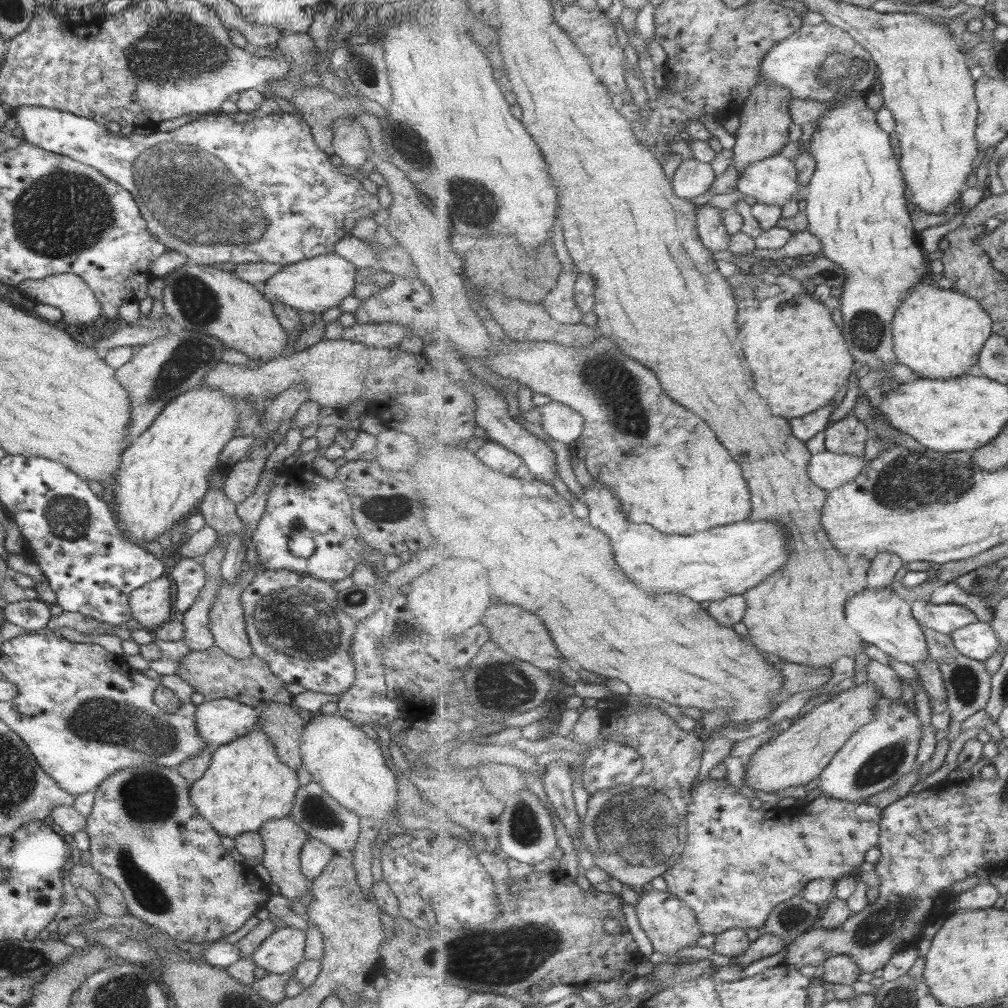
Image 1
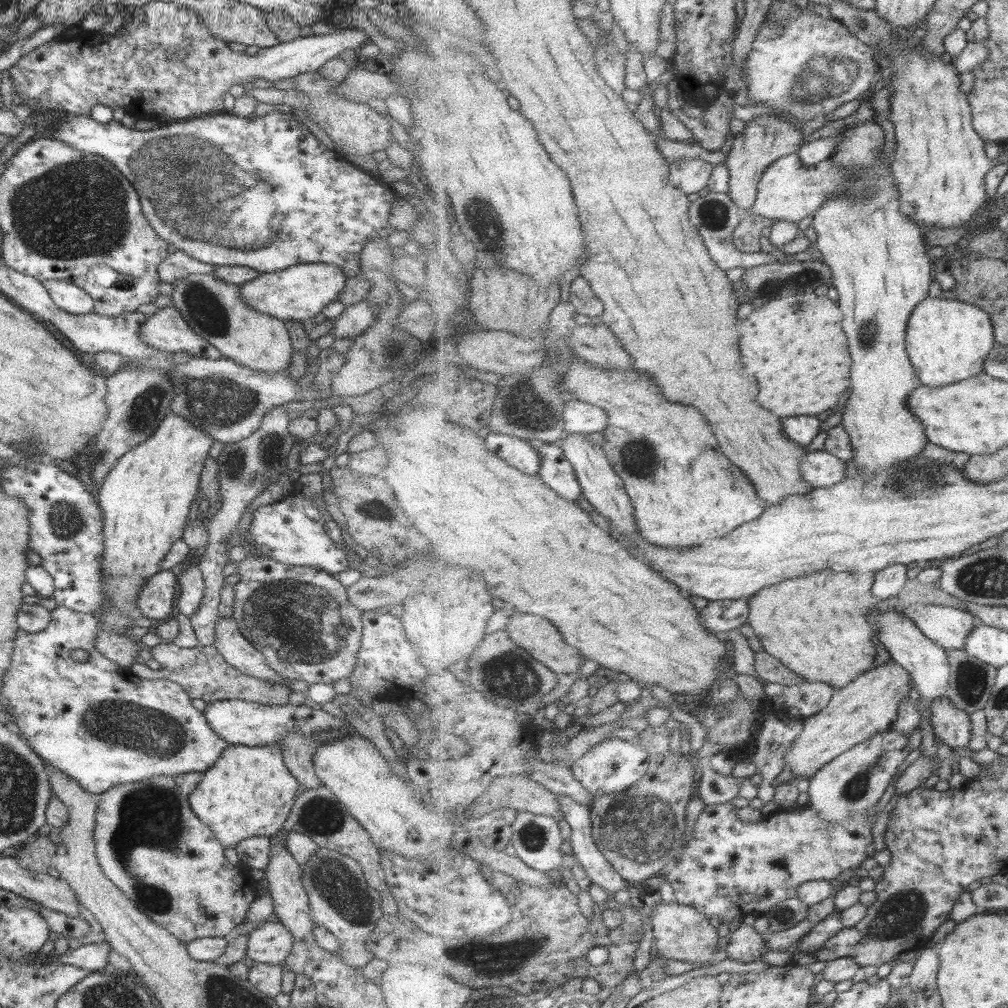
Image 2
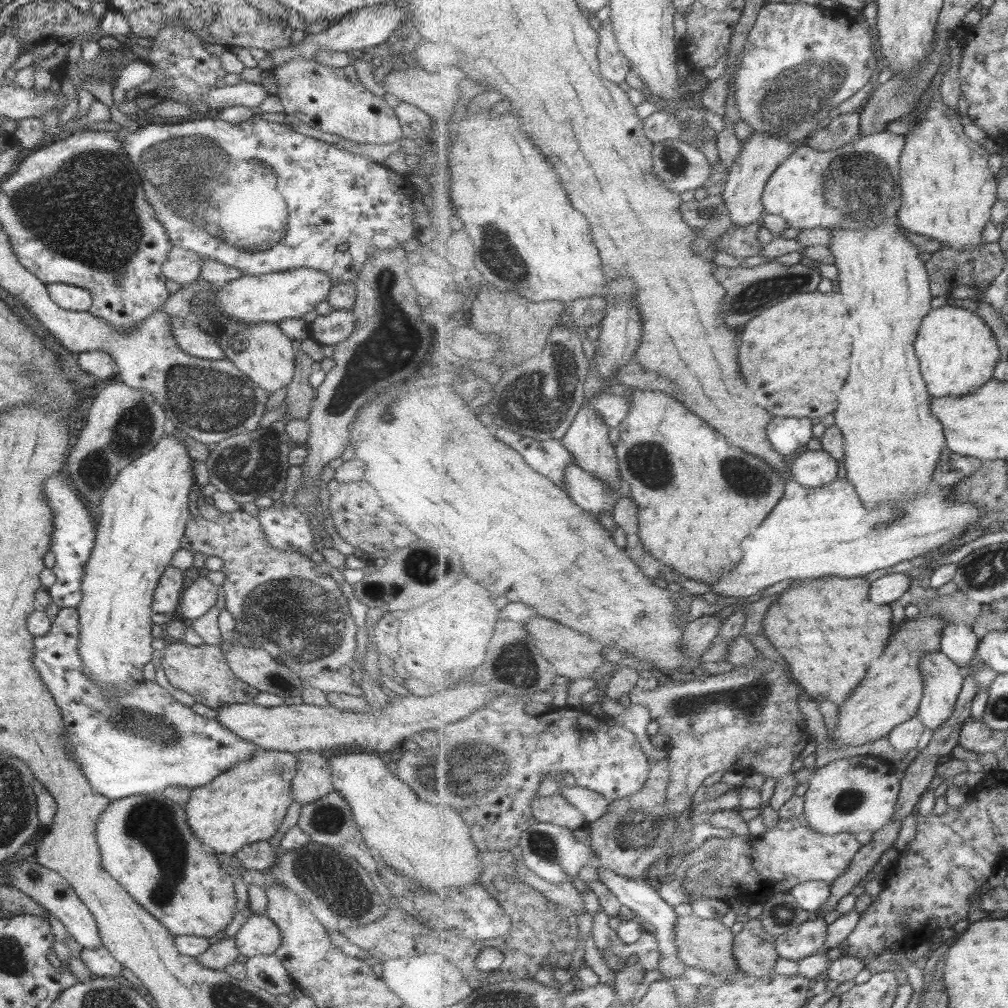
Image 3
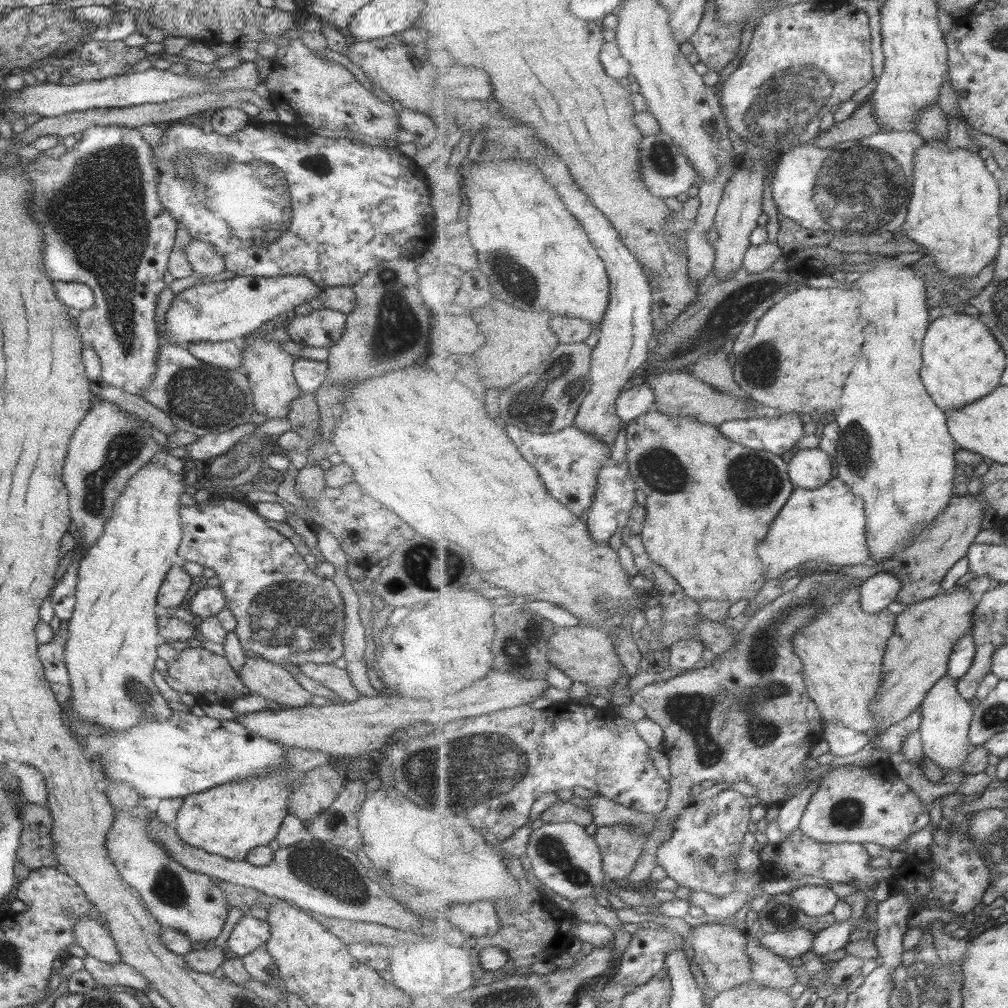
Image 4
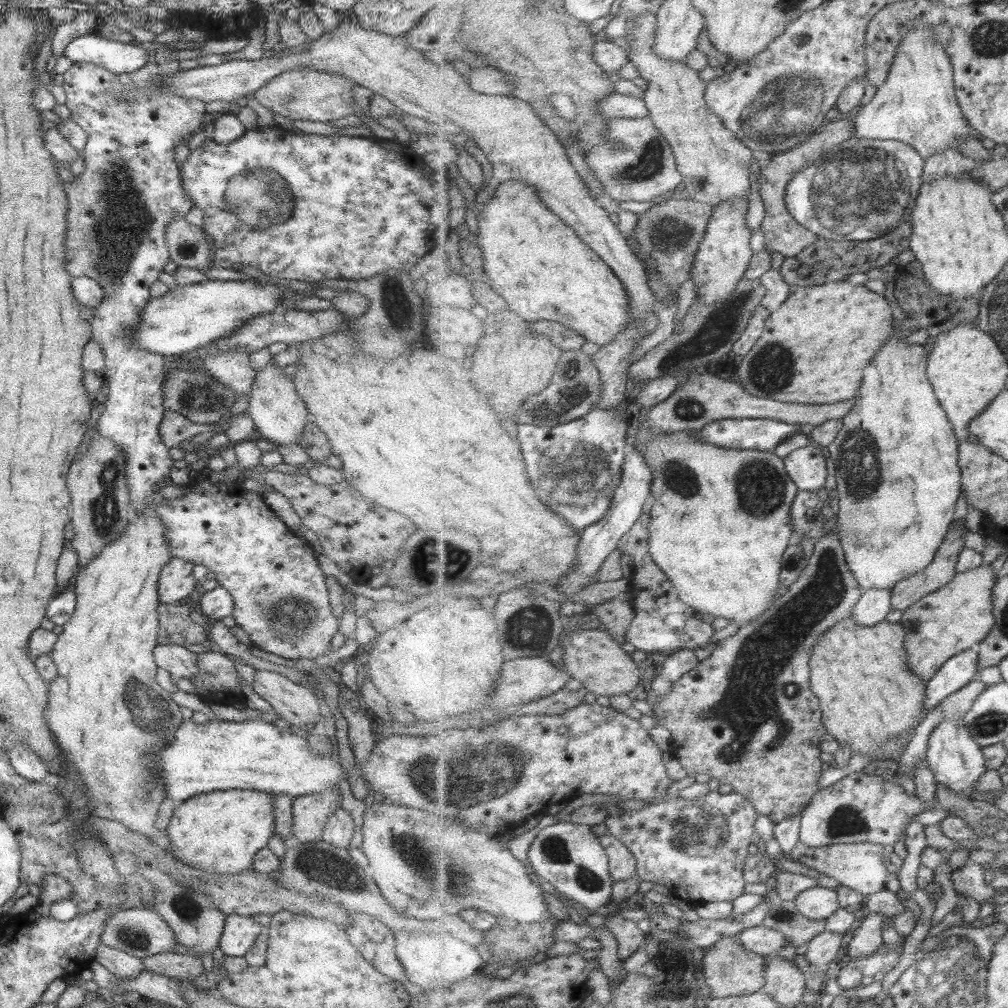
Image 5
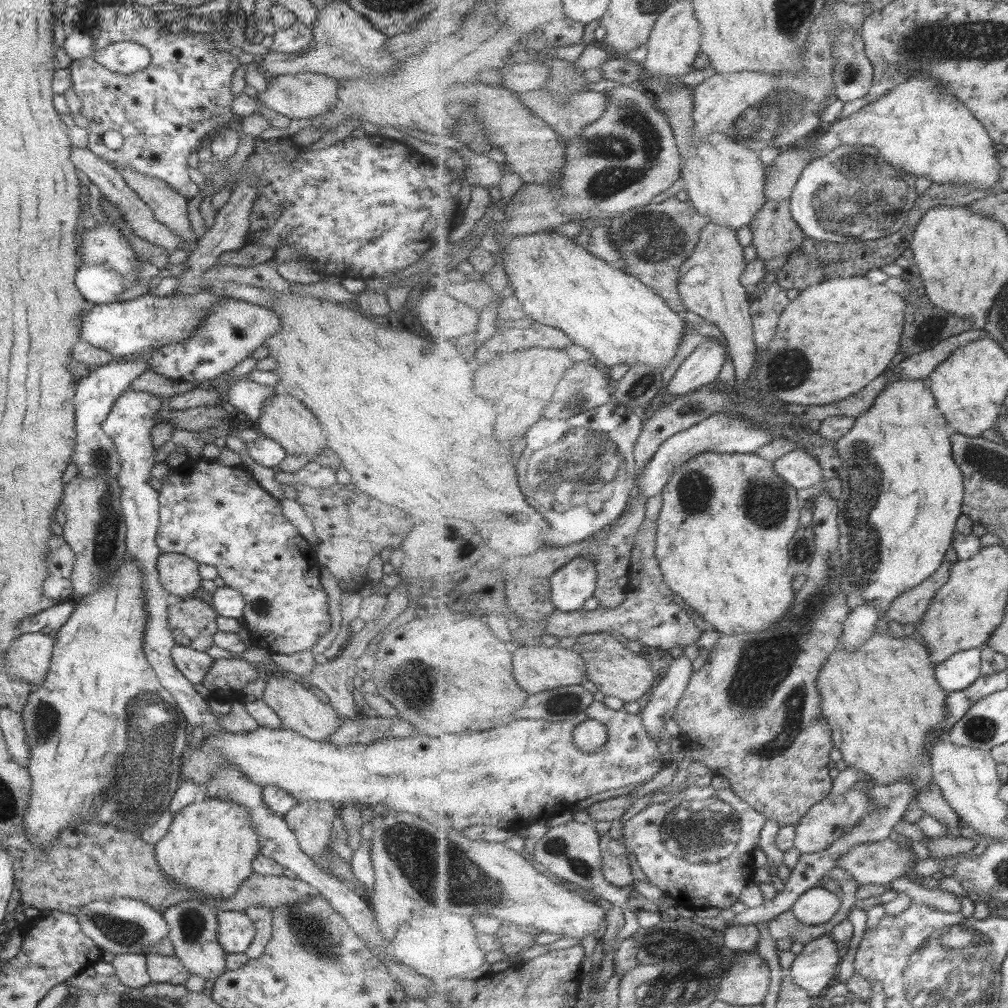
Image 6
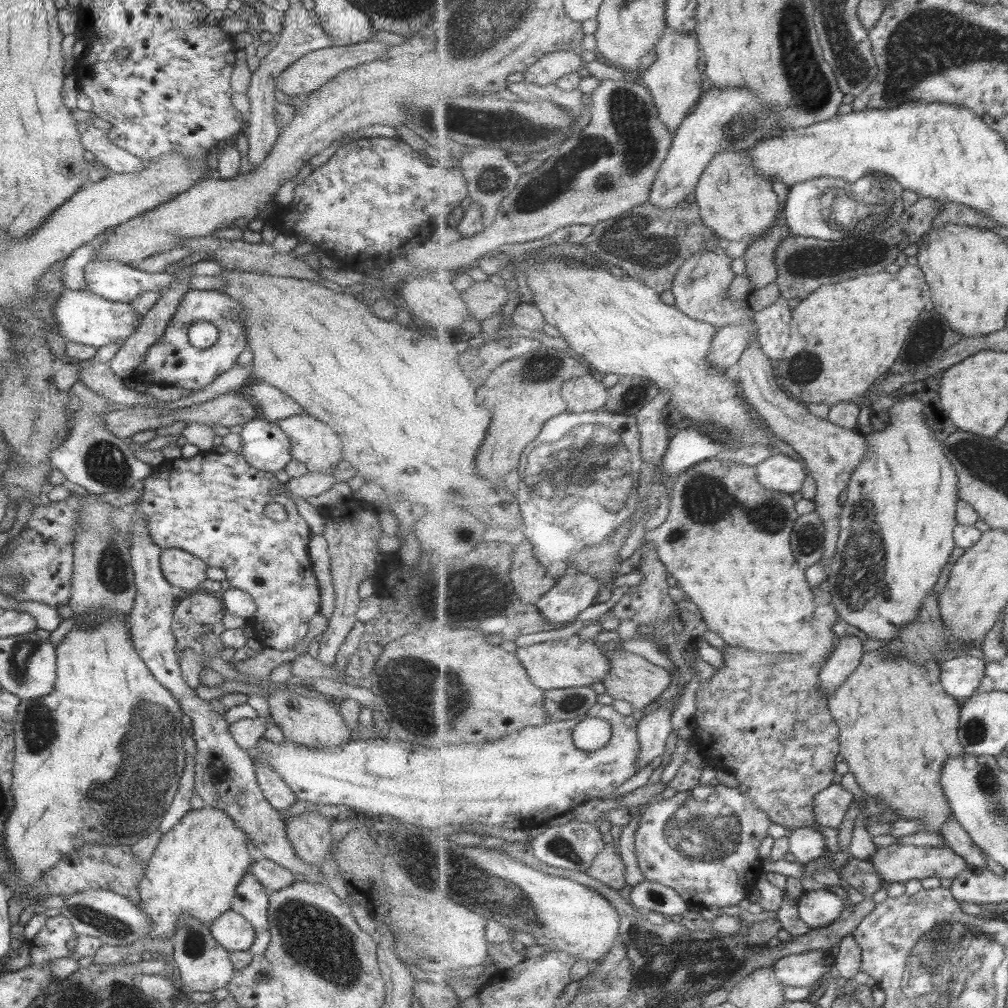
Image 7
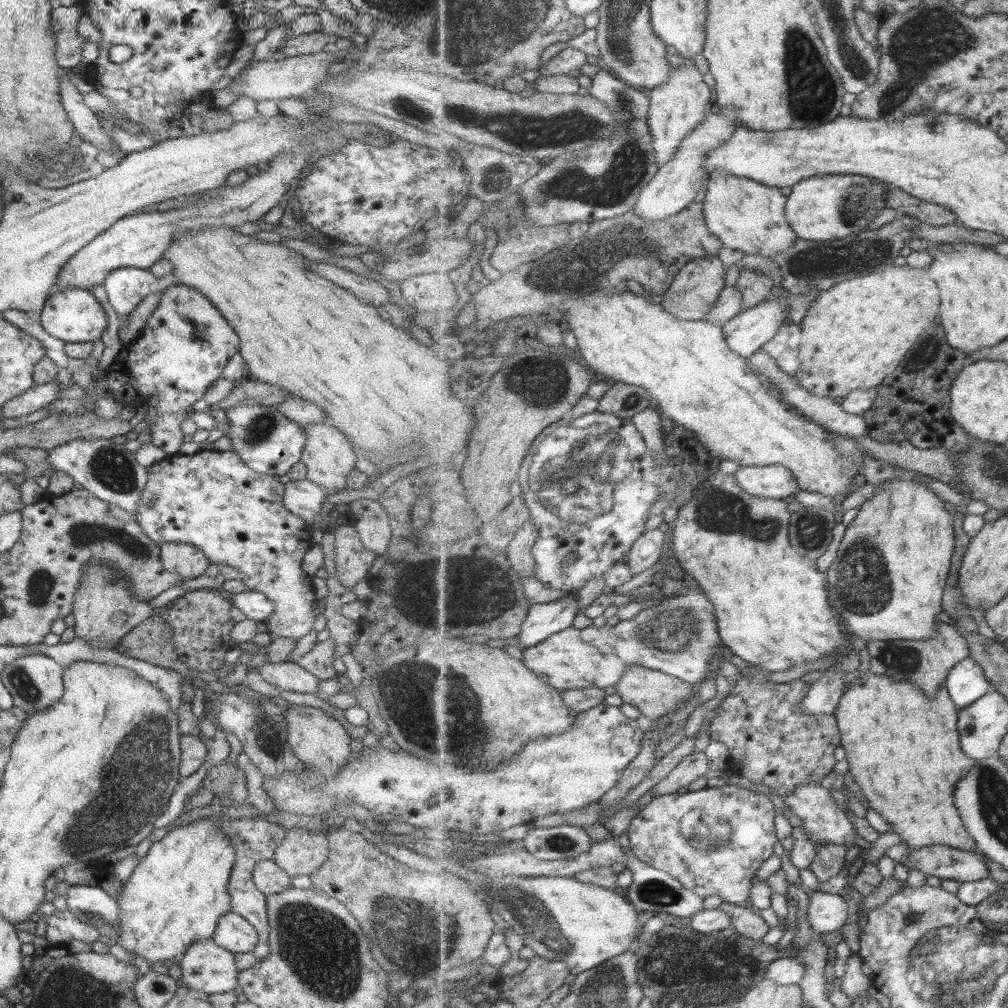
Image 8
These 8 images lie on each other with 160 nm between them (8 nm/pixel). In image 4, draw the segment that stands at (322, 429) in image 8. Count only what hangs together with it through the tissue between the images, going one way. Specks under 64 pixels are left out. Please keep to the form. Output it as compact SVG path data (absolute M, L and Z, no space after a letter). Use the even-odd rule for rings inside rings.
M253 335L247 337L248 343L239 342L241 350L240 371L246 376L249 391L253 398L253 408L255 412L265 416L267 421L280 419L286 421L289 412L289 402L295 400L297 395L301 395L295 383L292 367L294 357L281 350L281 345L273 340L268 340L265 335Z

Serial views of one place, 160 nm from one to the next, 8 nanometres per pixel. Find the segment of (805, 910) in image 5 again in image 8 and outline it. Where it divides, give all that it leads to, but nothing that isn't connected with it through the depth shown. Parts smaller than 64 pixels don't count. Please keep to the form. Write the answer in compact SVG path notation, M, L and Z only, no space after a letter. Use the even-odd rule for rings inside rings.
M815 891L811 893L807 916L814 930L819 933L832 933L847 924L849 907L849 903L841 896Z

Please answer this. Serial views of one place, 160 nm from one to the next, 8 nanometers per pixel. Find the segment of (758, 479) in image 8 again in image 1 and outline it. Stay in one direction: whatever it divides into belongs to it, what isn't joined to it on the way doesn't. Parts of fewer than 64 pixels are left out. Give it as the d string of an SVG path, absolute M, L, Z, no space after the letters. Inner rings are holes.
M821 451L812 456L810 478L827 491L841 488L859 477L869 464L864 455Z

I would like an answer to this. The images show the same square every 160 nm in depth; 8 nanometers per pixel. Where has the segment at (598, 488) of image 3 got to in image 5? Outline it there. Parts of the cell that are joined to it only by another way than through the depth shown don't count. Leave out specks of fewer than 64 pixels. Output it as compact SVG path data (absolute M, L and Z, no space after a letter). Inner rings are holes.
M635 448L628 449L626 462L623 463L623 480L621 480L615 496L613 496L606 515L598 523L591 524L590 527L582 530L582 540L580 540L578 548L578 562L572 568L570 574L566 574L562 578L560 586L556 587L559 593L565 594L569 600L572 600L577 592L581 592L587 585L595 582L593 578L599 574L605 558L615 548L618 548L620 540L641 518L645 502L647 502L649 496L652 496L651 486L653 486L653 474L651 474L650 466L646 463L646 458L641 452L637 452Z

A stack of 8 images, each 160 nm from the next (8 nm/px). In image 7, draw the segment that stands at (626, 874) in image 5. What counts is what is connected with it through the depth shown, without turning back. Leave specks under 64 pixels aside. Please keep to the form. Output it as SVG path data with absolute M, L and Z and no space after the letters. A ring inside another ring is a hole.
M610 844L604 848L589 870L589 876L594 881L616 890L627 886L625 883L625 862L621 860L620 854L617 854L615 846Z

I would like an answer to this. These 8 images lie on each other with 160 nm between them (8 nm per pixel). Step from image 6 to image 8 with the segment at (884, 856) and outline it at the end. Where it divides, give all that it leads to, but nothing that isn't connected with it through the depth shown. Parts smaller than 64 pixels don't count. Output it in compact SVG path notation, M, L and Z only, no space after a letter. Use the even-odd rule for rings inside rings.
M939 845L927 846L927 848L921 848L921 850L913 850L911 856L909 856L909 860L905 860L903 864L909 870L923 872L925 876L951 879L961 884L989 878L991 873L989 867L987 867L987 862L989 862L989 858L983 854Z

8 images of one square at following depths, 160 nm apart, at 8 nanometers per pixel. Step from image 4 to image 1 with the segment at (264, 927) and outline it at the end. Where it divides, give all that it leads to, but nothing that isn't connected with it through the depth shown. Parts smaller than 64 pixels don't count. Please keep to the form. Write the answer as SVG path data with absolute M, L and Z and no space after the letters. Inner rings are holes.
M292 927L276 928L249 957L267 973L291 975L303 960L305 935Z

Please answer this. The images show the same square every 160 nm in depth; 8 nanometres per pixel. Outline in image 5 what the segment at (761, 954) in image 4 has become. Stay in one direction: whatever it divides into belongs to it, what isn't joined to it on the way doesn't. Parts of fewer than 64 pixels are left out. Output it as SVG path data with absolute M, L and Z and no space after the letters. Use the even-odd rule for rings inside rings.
M774 954L766 958L766 983L763 988L782 1006L803 1002L807 976L793 962Z

